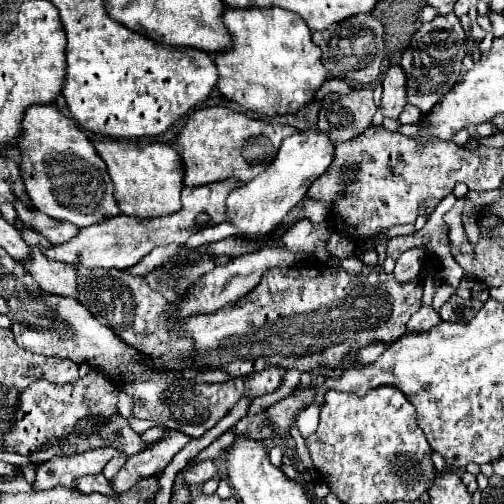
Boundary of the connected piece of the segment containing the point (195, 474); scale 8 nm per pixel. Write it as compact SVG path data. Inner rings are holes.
M204 460L204 462L200 462L198 466L194 466L194 468L186 474L186 482L188 482L190 486L200 486L200 484L208 482L210 478L214 478L216 474L218 474L216 464L214 464L212 460Z

